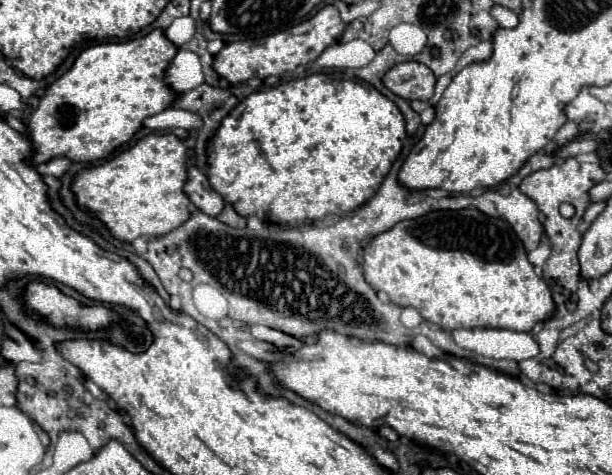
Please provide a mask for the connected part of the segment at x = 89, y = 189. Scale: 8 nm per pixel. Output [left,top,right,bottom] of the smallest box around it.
[73,134,191,240]

